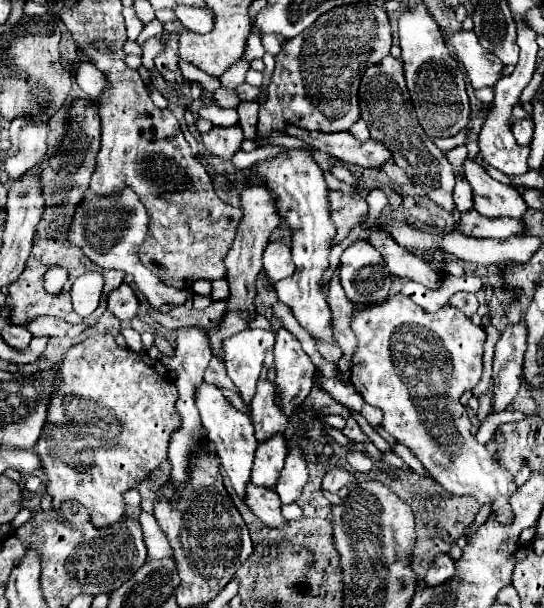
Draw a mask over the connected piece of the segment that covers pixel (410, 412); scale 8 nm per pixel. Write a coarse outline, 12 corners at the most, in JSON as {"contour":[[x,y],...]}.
{"contour":[[402,294],[352,320],[350,382],[456,496],[512,522],[514,476],[460,396],[484,330]]}

